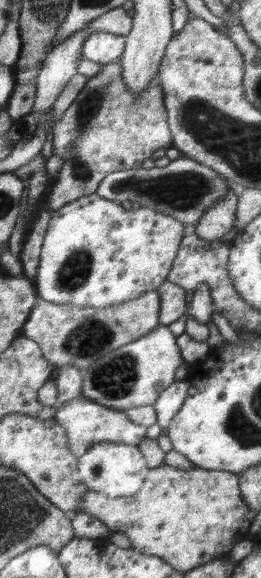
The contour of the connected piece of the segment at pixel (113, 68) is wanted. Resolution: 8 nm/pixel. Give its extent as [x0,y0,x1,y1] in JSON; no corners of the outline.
[46,59,173,212]

